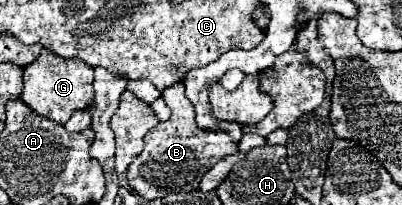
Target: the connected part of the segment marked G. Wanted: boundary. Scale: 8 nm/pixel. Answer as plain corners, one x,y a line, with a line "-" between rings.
44,49
40,57
24,69
24,89
20,97
32,111
38,111
40,115
64,125
74,111
86,109
94,99
92,79
94,69
90,65
82,63
80,59
62,59

